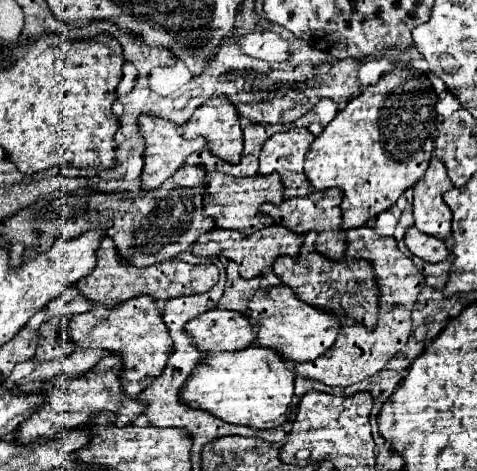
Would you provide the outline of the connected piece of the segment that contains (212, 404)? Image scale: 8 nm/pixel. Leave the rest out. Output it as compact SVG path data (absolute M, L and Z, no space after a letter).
M249 346L239 352L205 356L187 378L181 390L181 402L197 410L207 410L229 424L267 430L289 420L287 412L293 402L293 382L295 374L285 368L285 360L281 360L277 352Z

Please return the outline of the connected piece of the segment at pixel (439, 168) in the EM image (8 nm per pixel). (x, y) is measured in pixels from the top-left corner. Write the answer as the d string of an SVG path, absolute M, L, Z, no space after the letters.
M433 158L425 176L413 186L413 216L415 226L439 240L451 234L451 210L443 202L443 194L453 184L447 176L447 168L441 160Z

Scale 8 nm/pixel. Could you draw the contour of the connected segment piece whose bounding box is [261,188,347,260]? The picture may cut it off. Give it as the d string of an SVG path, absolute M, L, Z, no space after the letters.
M331 188L327 192L311 192L303 198L285 200L279 206L263 204L261 214L271 216L275 220L275 224L281 224L297 234L307 234L307 232L315 230L319 234L315 240L315 250L331 260L341 260L345 256L345 248L347 248L345 246L345 232L339 228L339 224L341 224L341 200L343 200L343 194L337 188Z

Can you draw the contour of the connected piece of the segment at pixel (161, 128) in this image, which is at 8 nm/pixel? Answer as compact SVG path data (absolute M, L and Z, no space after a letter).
M139 116L139 132L145 138L145 152L143 152L143 174L141 174L141 190L155 190L159 188L169 176L173 176L187 160L189 154L201 150L205 146L203 138L197 140L185 140L179 134L179 126L157 116Z

